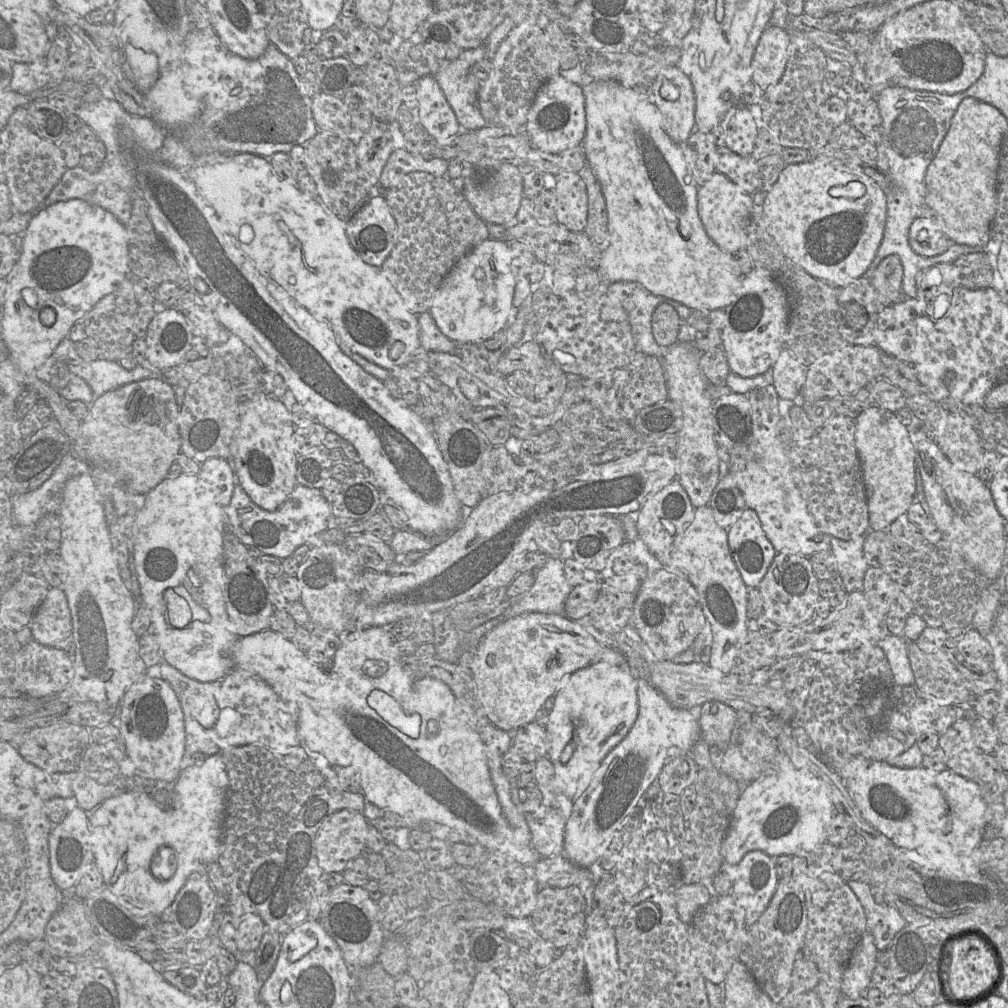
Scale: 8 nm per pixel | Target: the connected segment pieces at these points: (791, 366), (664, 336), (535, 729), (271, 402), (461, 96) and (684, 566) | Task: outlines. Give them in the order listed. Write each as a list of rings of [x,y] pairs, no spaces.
[[[787,348],[780,352],[771,368],[773,386],[779,398],[792,401],[800,400],[806,369]]]
[[[668,302],[659,304],[652,314],[652,334],[660,346],[671,347],[678,342],[680,327],[684,321]]]
[[[532,721],[515,730],[512,734],[511,749],[526,762],[535,763],[548,756],[546,726]]]
[[[266,370],[262,375],[263,391],[250,401],[241,403],[242,412],[227,459],[236,473],[236,482],[260,508],[274,512],[289,497],[297,483],[298,455],[295,452],[295,425],[280,401],[286,392],[283,378]]]
[[[484,45],[463,51],[453,61],[442,61],[440,70],[435,74],[446,99],[464,131],[478,131],[489,125],[478,107],[479,83],[471,72],[471,67],[485,56]]]
[[[711,508],[695,509],[692,522],[684,532],[664,551],[656,556],[662,568],[689,581],[700,599],[703,613],[711,629],[711,657],[709,665],[729,674],[738,662],[739,643],[744,639],[753,623],[747,616],[748,587],[731,556],[727,529],[719,526]]]

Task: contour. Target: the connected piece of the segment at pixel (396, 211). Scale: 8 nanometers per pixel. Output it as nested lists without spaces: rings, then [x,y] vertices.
[[[411,172],[384,189],[384,198],[396,221],[396,243],[380,268],[403,299],[408,311],[416,316],[429,311],[436,290],[456,263],[471,249],[489,239],[487,224],[475,214],[457,182],[427,172]]]

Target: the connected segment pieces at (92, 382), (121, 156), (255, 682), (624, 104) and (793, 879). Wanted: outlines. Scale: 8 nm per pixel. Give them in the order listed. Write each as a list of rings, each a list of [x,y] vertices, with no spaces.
[[[67,337],[58,344],[51,357],[64,363],[72,374],[83,379],[96,397],[127,383],[160,379],[160,370],[152,366],[138,365],[127,370],[118,362],[103,358],[86,362],[77,354],[75,343]]]
[[[269,44],[258,58],[245,59],[234,54],[226,54],[226,66],[219,79],[205,97],[201,113],[195,122],[185,128],[182,138],[178,132],[163,130],[149,116],[133,116],[126,112],[114,99],[101,98],[84,103],[76,109],[75,115],[89,126],[97,139],[103,142],[106,156],[96,172],[88,172],[81,167],[66,169],[59,182],[45,199],[44,206],[59,201],[81,199],[99,206],[111,214],[124,226],[129,222],[135,192],[135,162],[125,144],[124,137],[135,142],[139,149],[152,159],[178,169],[195,166],[195,159],[213,153],[252,153],[266,158],[278,152],[289,153],[295,145],[304,145],[319,131],[312,114],[312,98],[307,95],[294,68],[293,60],[284,55],[276,46]]]
[[[161,662],[159,665],[161,678],[175,691],[184,714],[185,756],[191,756],[194,752],[202,752],[209,756],[248,744],[264,746],[270,750],[292,750],[297,746],[303,746],[298,735],[299,714],[294,705],[281,699],[267,683],[253,673],[234,667],[221,680],[199,682],[185,676],[166,662]]]
[[[596,81],[583,86],[583,92],[585,96],[586,133],[581,145],[585,152],[587,166],[592,169],[599,181],[608,215],[609,244],[600,252],[597,266],[602,281],[604,283],[619,281],[637,282],[652,294],[669,301],[679,302],[691,310],[712,311],[715,309],[725,309],[740,287],[745,275],[742,274],[734,255],[721,249],[708,236],[698,214],[698,187],[702,186],[712,177],[719,163],[718,146],[714,136],[711,132],[704,133],[695,130],[686,141],[676,144],[666,133],[662,114],[655,103],[650,101],[645,95],[638,93],[634,88],[627,88],[612,81]]]
[[[794,855],[790,873],[780,878],[766,910],[752,925],[746,925],[744,909],[732,894],[715,896],[699,910],[688,925],[688,940],[702,975],[714,984],[723,984],[732,965],[740,960],[773,1003],[779,1004],[790,992],[794,962],[805,940],[817,965],[819,981],[824,981],[830,988],[840,991],[843,971],[855,946],[867,931],[863,907],[847,884],[856,880],[866,882],[866,863],[862,858],[846,859],[839,873],[836,873],[824,871],[813,864],[809,855]]]

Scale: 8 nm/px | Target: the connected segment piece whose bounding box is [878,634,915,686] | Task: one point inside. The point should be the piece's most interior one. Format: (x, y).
(894, 646)

